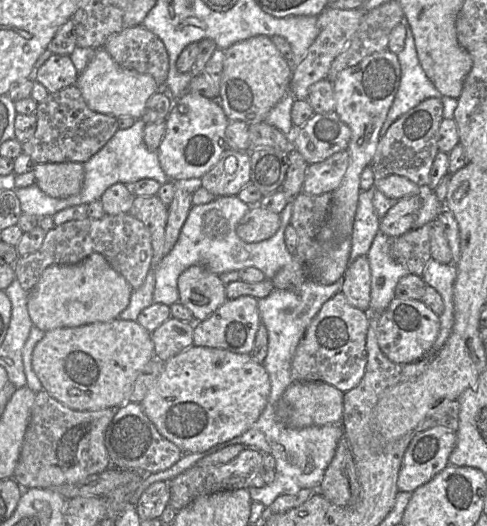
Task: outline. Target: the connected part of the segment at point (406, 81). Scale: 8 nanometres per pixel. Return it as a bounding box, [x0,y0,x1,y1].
[380,24,458,136]

